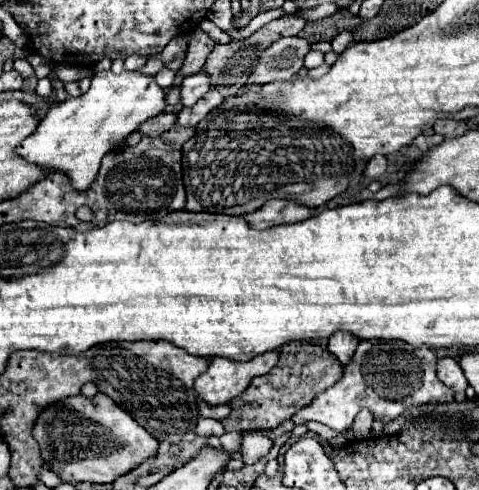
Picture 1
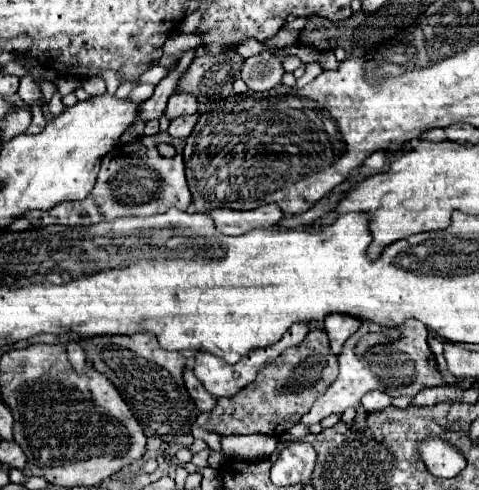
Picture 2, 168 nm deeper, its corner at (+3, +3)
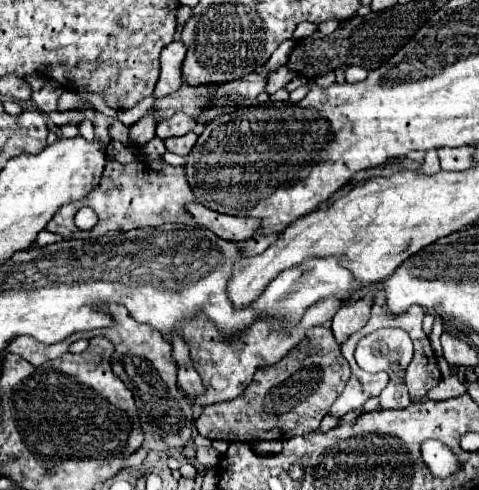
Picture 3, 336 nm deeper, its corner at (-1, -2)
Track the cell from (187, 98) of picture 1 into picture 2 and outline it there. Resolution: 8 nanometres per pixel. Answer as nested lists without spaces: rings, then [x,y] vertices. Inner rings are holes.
[[[174,93],[170,99],[168,99],[168,105],[166,105],[166,111],[164,115],[172,121],[176,117],[184,117],[184,115],[192,115],[198,111],[198,103],[196,103],[196,97],[192,95],[186,95],[186,93]]]

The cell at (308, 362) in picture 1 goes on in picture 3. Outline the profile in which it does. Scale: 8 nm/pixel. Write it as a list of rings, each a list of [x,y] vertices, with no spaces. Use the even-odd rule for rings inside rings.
[[[316,326],[306,332],[306,340],[292,348],[274,366],[254,374],[252,384],[242,396],[228,402],[204,406],[196,420],[198,434],[210,440],[226,442],[260,442],[288,440],[316,432],[332,402],[340,396],[350,378],[350,366],[340,352],[340,344],[328,326]]]

